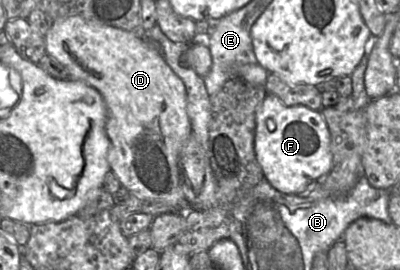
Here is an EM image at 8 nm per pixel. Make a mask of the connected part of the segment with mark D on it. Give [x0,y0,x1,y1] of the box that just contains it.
[44,16,192,212]

